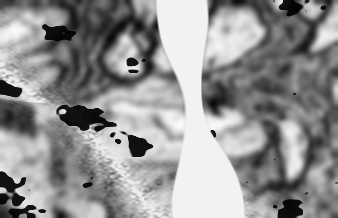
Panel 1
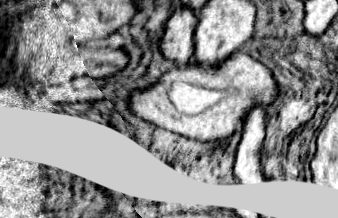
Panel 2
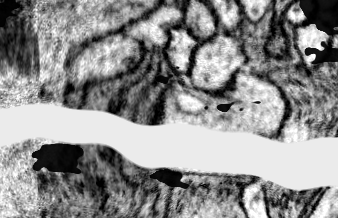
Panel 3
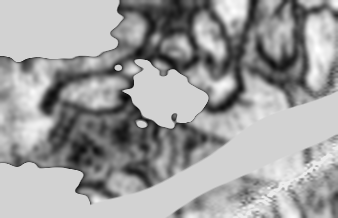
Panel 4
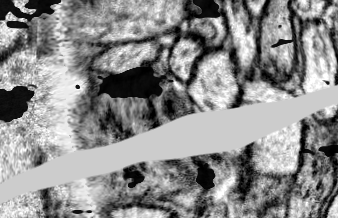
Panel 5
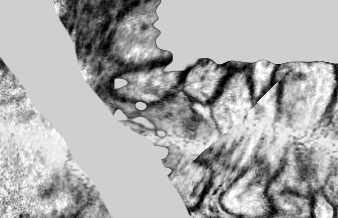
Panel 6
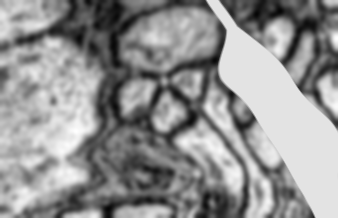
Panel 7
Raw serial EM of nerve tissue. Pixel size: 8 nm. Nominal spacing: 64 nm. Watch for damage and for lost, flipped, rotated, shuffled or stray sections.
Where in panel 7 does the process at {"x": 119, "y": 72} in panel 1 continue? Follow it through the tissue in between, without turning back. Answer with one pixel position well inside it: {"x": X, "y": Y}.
{"x": 169, "y": 110}

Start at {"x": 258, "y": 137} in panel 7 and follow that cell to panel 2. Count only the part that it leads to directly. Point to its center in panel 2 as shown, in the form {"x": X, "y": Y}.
{"x": 188, "y": 103}

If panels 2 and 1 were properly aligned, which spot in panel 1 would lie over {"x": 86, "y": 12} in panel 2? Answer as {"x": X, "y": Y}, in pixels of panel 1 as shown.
{"x": 35, "y": 30}

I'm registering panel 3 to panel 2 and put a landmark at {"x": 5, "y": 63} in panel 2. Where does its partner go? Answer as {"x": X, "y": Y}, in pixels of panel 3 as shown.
{"x": 0, "y": 43}

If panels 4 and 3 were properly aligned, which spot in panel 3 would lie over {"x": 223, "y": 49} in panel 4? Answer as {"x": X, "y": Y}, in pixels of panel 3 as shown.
{"x": 246, "y": 36}

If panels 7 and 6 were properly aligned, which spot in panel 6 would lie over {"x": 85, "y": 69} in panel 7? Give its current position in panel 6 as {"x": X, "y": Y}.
{"x": 98, "y": 59}

